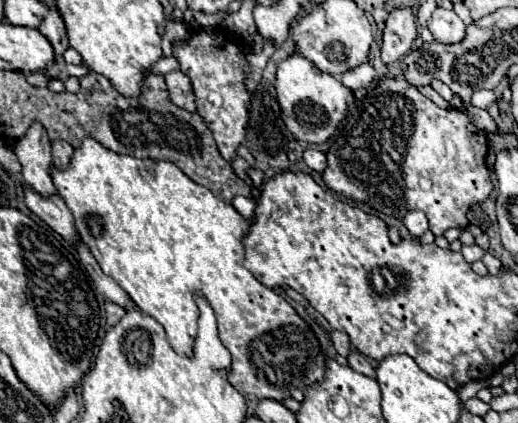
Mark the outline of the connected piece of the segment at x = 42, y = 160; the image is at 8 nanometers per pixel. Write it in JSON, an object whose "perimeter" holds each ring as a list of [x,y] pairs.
{"perimeter":[[[32,124],[22,140],[16,142],[16,156],[22,164],[22,180],[42,198],[50,198],[56,194],[52,184],[50,168],[52,168],[52,154],[50,154],[50,140],[46,130],[40,124]]]}

